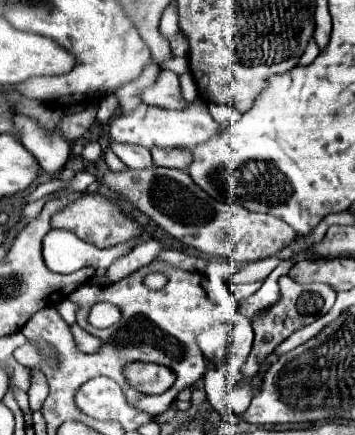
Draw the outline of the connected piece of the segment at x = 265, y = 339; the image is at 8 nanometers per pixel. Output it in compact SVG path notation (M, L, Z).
M279 279L279 299L277 303L273 303L271 307L267 307L265 311L259 311L251 317L251 327L255 331L255 343L253 343L253 349L251 349L251 355L243 367L243 373L245 373L245 381L241 385L247 385L253 375L257 373L257 367L259 367L259 361L263 361L267 355L271 355L271 351L283 341L287 339L291 333L295 333L297 329L317 321L319 317L323 317L335 303L335 289L327 283L311 283L311 285L299 285L295 283L293 279Z

